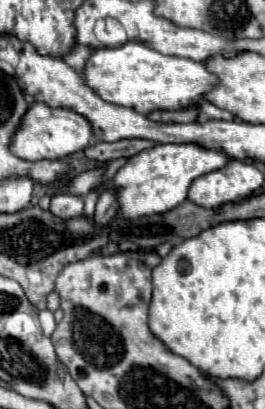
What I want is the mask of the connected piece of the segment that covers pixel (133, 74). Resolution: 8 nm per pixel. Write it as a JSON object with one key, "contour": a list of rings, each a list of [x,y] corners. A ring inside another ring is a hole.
{"contour":[[[125,43],[115,49],[95,49],[81,75],[103,101],[135,109],[143,115],[157,109],[183,109],[201,101],[203,95],[215,85],[215,75],[209,73],[203,63],[183,57],[167,57],[145,47],[143,43]]]}

